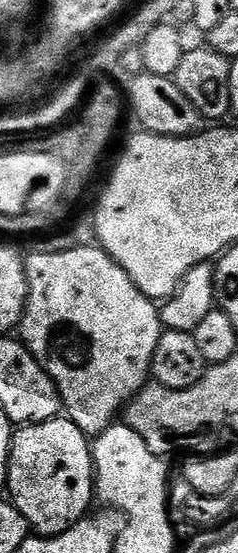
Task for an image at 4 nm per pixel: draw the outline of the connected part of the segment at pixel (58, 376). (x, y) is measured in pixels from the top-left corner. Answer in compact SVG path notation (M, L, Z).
M98 246L65 250L61 254L41 254L40 252L32 251L30 255L31 257L28 255L25 260L27 270L27 308L23 311L21 321L21 339L26 344L27 349L37 358L37 362L41 362L41 366L49 374L49 378L53 378L53 382L59 387L61 408L65 413L66 419L72 420L88 438L100 436L105 429L111 427L113 421L118 417L115 415L118 412L120 415L130 404L131 399L148 383L151 375L151 363L153 362L153 350L157 350L157 342L161 331L159 308L156 301L150 300L145 294L141 294L141 290L133 282L133 278L129 278L129 274L125 270L121 270L118 262Z

